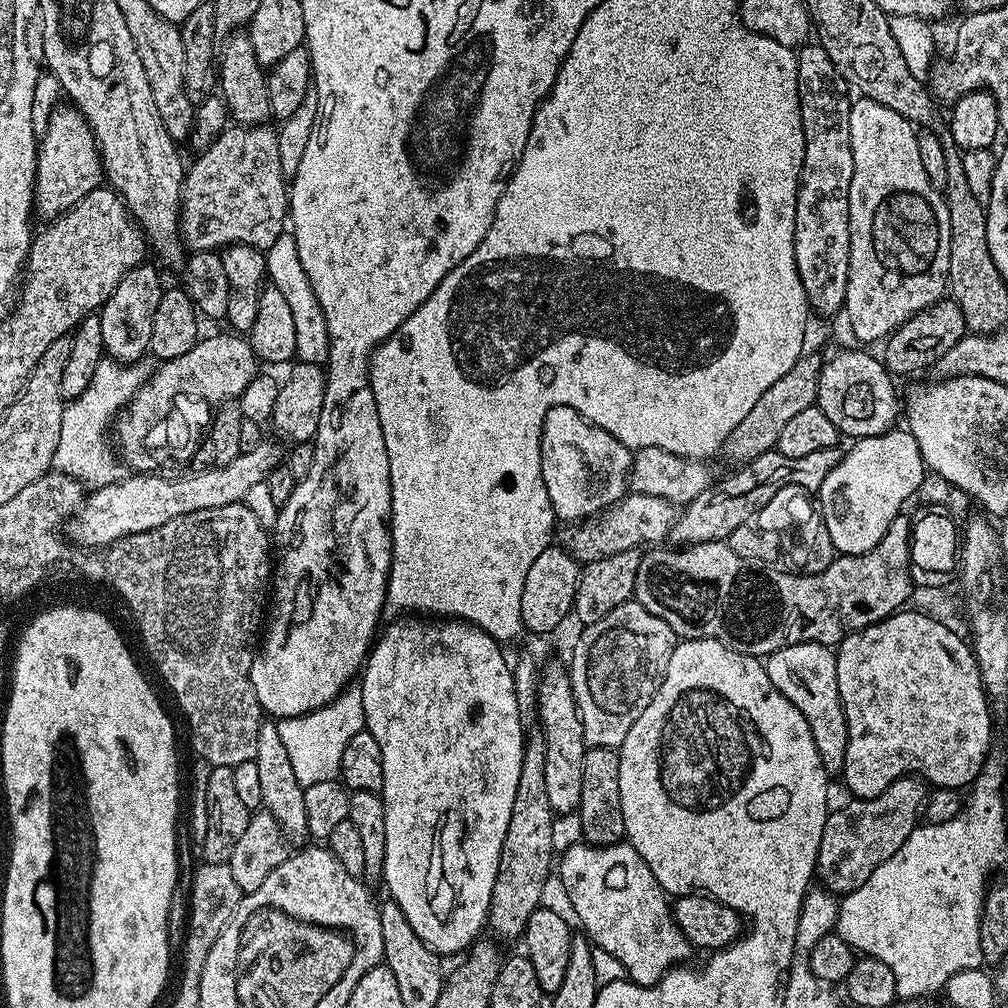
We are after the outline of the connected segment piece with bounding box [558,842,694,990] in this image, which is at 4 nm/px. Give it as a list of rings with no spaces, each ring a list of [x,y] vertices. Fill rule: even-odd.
[[[581,842],[570,846],[559,857],[558,860],[558,872],[560,868],[560,884],[564,887],[562,892],[563,899],[568,900],[571,905],[574,906],[576,913],[581,918],[580,928],[583,935],[587,936],[592,941],[593,945],[597,948],[601,948],[607,954],[612,954],[618,962],[622,962],[622,966],[625,967],[627,972],[627,979],[633,984],[640,985],[641,989],[648,990],[663,978],[664,972],[671,970],[675,964],[680,964],[683,960],[688,960],[694,954],[694,947],[691,942],[684,936],[682,930],[676,925],[675,918],[673,916],[673,905],[670,903],[669,897],[666,895],[663,886],[656,881],[654,874],[650,870],[650,866],[646,866],[646,862],[638,854],[638,850],[634,850],[632,845],[627,842],[621,842],[619,844],[611,844],[610,846],[594,846],[587,842]]]

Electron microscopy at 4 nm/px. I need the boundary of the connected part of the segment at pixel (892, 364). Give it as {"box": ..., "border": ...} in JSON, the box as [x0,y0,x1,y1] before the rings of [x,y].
{"box":[883,298,965,377],"border":[[[952,298],[942,299],[924,311],[914,314],[883,341],[884,366],[897,377],[904,376],[907,372],[920,372],[923,368],[931,369],[936,361],[942,358],[942,354],[946,354],[946,350],[954,346],[954,342],[961,340],[965,334],[962,310]]]}

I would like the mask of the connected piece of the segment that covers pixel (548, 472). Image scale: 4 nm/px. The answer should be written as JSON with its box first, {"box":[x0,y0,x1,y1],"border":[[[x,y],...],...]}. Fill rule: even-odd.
{"box":[540,406,633,521],"border":[[[554,406],[546,414],[540,439],[540,477],[544,483],[546,494],[550,498],[552,508],[556,512],[557,521],[575,521],[610,508],[629,491],[628,475],[632,469],[633,453],[614,434],[602,430],[592,424],[578,410],[570,406]]]}

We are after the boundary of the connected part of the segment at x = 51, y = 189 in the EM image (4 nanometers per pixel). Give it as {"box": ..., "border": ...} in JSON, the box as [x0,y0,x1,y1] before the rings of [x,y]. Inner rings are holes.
{"box":[34,106,105,222],"border":[[[75,106],[67,107],[57,107],[38,140],[34,212],[44,222],[51,222],[64,212],[69,212],[82,198],[86,198],[86,194],[90,194],[90,190],[101,187],[105,179],[96,135]]]}

